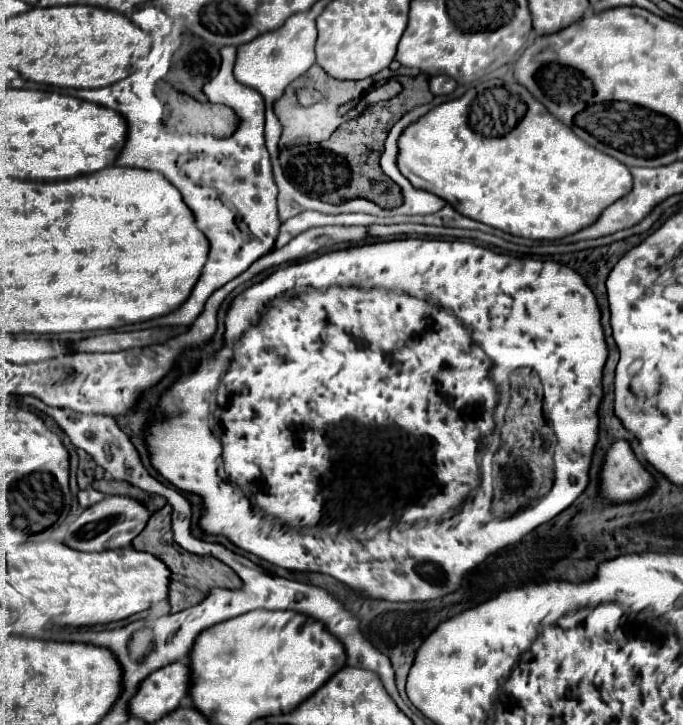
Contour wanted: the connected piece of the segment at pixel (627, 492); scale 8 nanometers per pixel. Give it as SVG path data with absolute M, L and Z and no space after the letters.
M615 441L607 451L601 481L601 493L615 503L643 497L653 487L653 477L637 461L627 441Z

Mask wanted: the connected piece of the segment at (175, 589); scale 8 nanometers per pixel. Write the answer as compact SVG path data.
M165 505L157 513L151 515L145 531L133 541L133 549L145 551L161 559L169 569L171 569L171 589L169 589L169 605L171 613L177 613L181 609L193 607L203 601L203 583L201 583L201 557L185 551L173 541L173 531L171 531L171 507Z

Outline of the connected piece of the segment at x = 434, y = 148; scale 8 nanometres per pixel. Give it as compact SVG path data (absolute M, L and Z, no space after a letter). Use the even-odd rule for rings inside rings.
M491 79L471 87L465 95L445 101L407 125L399 137L397 167L415 189L445 199L461 215L527 239L561 239L597 221L609 203L633 187L629 167L577 139L569 127L553 119L529 91L513 79Z

